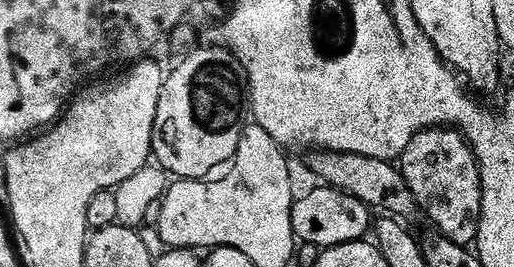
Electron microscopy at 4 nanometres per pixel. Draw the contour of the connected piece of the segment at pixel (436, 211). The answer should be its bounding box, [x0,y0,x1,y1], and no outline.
[400,127,482,246]

